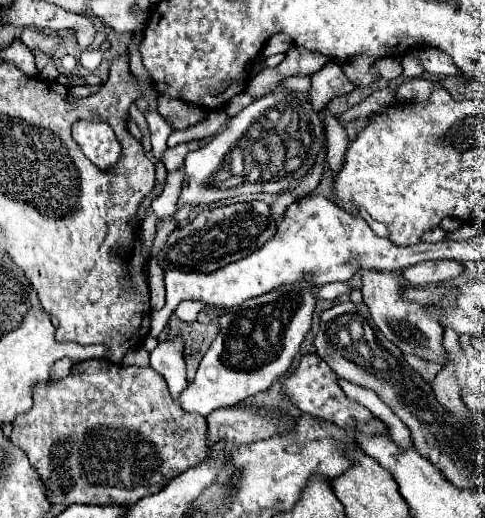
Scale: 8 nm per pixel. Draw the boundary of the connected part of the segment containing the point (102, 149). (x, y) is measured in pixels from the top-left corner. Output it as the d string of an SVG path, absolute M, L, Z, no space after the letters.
M82 119L76 121L76 123L72 125L72 139L80 145L82 153L84 153L98 169L102 169L102 171L110 171L110 169L118 163L118 159L120 159L122 147L120 147L120 143L118 143L112 127L110 127L108 123L104 123L104 121L82 121Z

